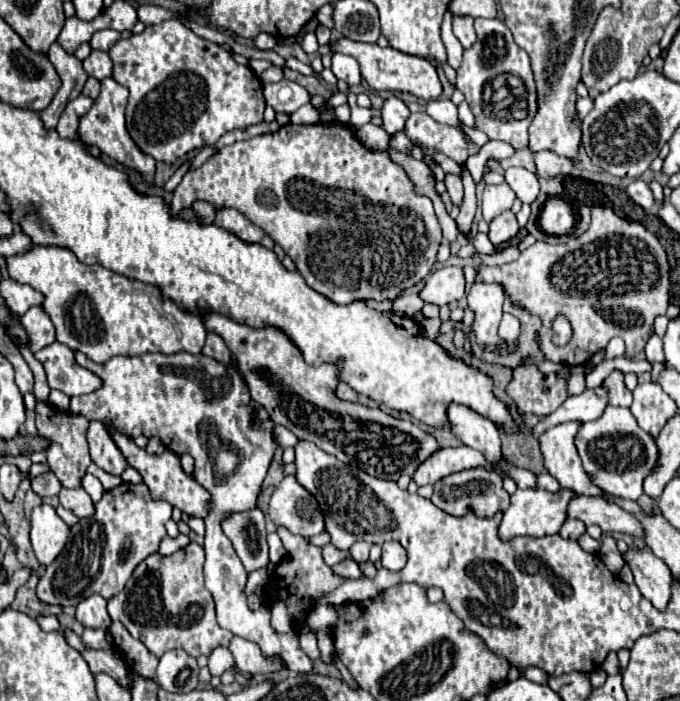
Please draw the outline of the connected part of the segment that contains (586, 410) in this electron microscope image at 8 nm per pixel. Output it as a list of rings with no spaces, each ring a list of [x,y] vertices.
[[[605,386],[585,390],[577,396],[569,396],[553,414],[549,414],[543,422],[539,422],[531,430],[531,434],[537,438],[547,428],[561,424],[561,422],[569,422],[569,420],[579,420],[579,422],[597,420],[601,416],[601,412],[605,412],[605,408],[607,408],[607,396],[609,396],[609,392]]]

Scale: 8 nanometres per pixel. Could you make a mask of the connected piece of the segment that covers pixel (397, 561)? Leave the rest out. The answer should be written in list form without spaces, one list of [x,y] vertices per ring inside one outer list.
[[[385,542],[383,544],[383,568],[387,570],[401,570],[407,564],[407,552],[399,542]]]

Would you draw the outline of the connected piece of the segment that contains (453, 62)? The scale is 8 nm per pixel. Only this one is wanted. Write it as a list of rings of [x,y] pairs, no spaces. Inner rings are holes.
[[[447,10],[445,18],[443,18],[443,28],[441,28],[441,38],[445,42],[447,48],[447,62],[451,68],[459,68],[461,66],[461,58],[463,58],[463,46],[461,42],[455,38],[453,30],[451,30],[451,12]]]

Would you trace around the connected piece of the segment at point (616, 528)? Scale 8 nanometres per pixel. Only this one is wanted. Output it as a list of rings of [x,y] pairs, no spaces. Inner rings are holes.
[[[575,494],[573,500],[569,500],[567,518],[577,518],[585,524],[597,524],[605,532],[623,532],[635,538],[645,536],[641,524],[631,514],[601,496]]]

